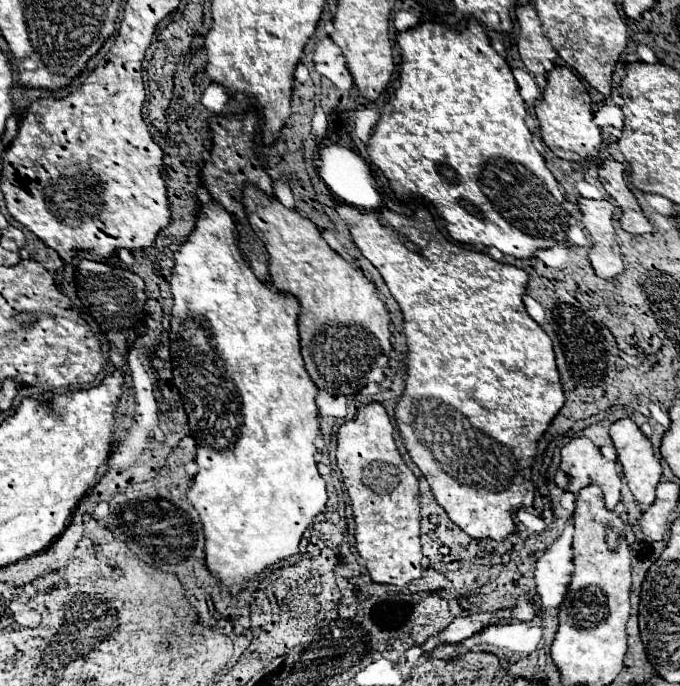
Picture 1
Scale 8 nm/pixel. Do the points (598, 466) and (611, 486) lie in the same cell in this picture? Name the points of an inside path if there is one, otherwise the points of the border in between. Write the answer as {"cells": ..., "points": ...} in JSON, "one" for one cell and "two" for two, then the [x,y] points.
{"cells":"one","points":[[603,476]]}

